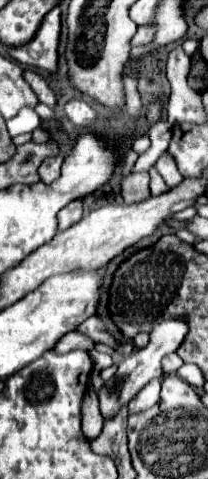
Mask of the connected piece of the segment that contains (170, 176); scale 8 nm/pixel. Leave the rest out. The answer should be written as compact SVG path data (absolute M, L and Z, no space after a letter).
M163 153L157 162L155 163L155 169L159 171L159 175L163 177L163 181L169 185L169 187L175 187L179 185L179 181L183 181L183 175L179 173L173 157L169 153Z

